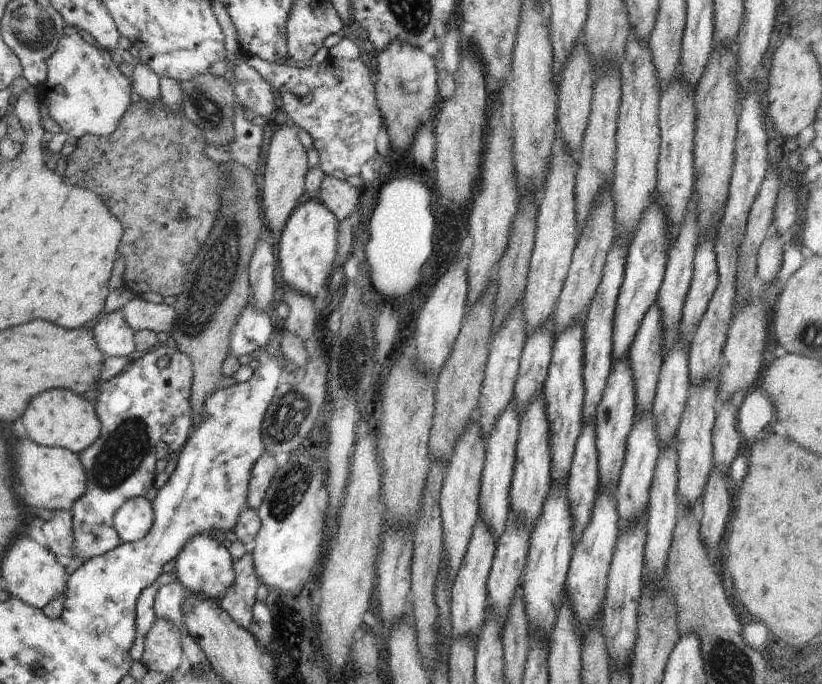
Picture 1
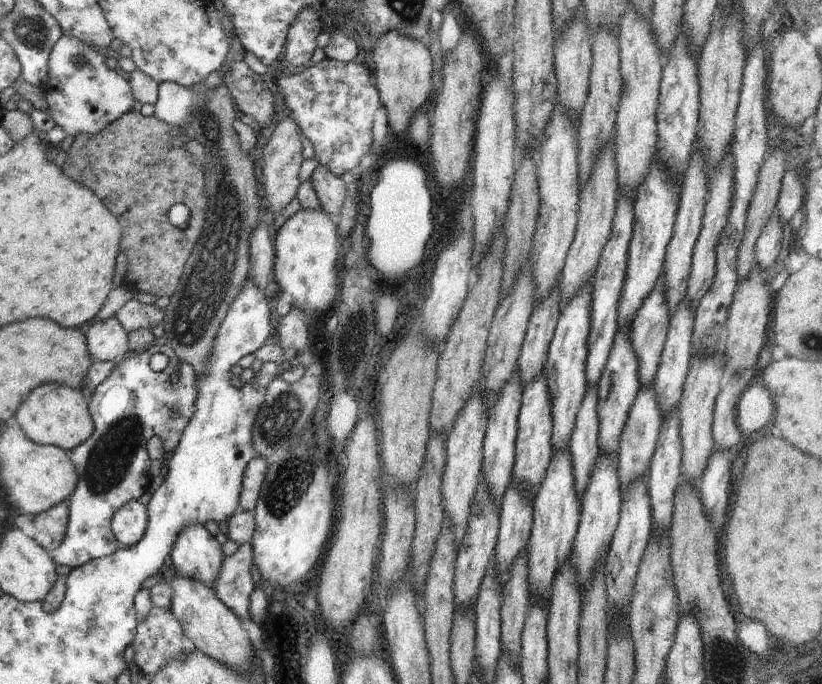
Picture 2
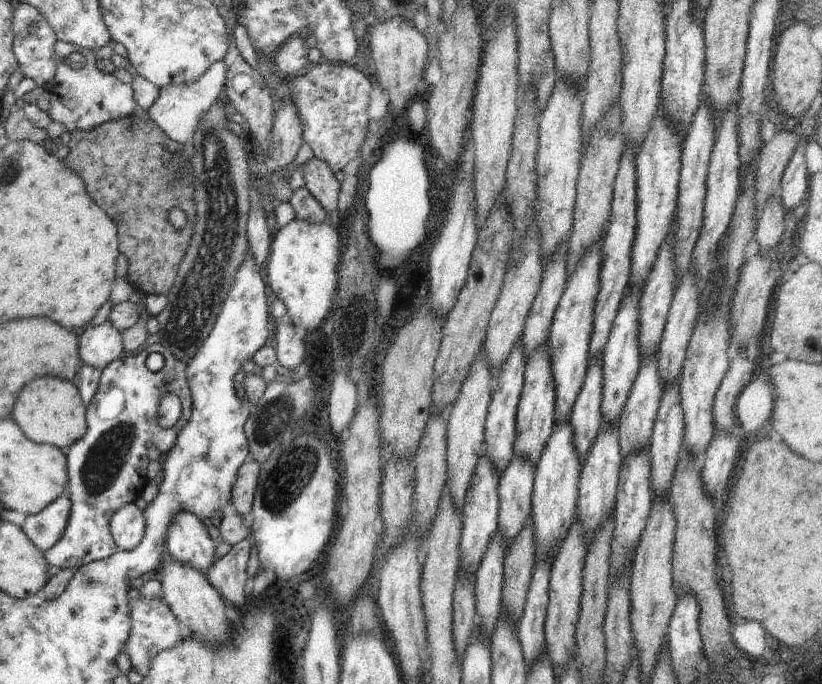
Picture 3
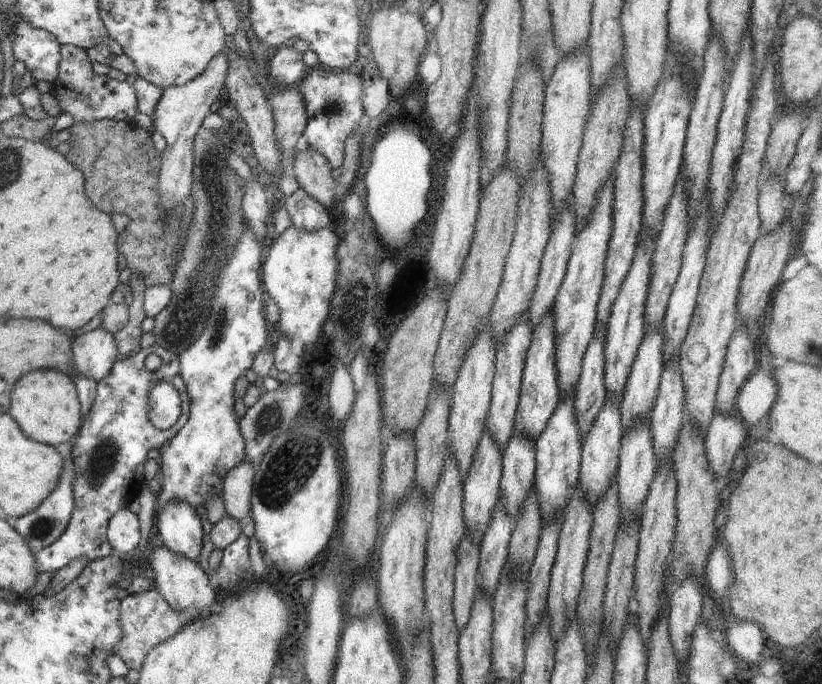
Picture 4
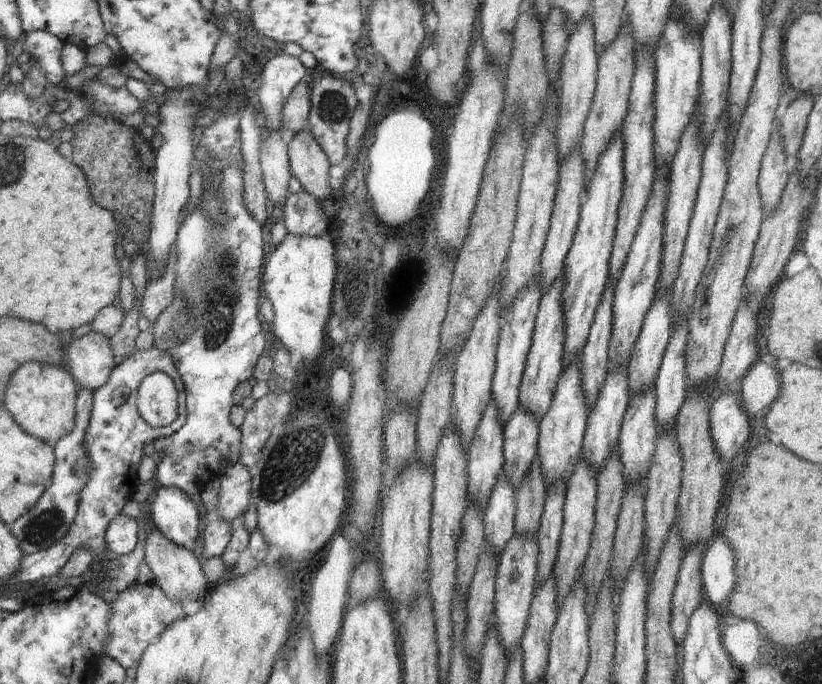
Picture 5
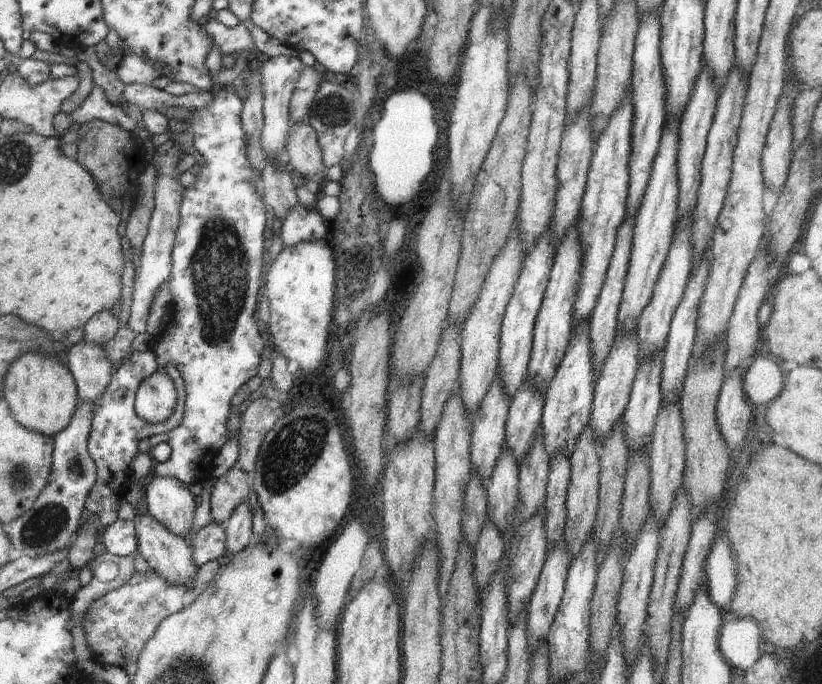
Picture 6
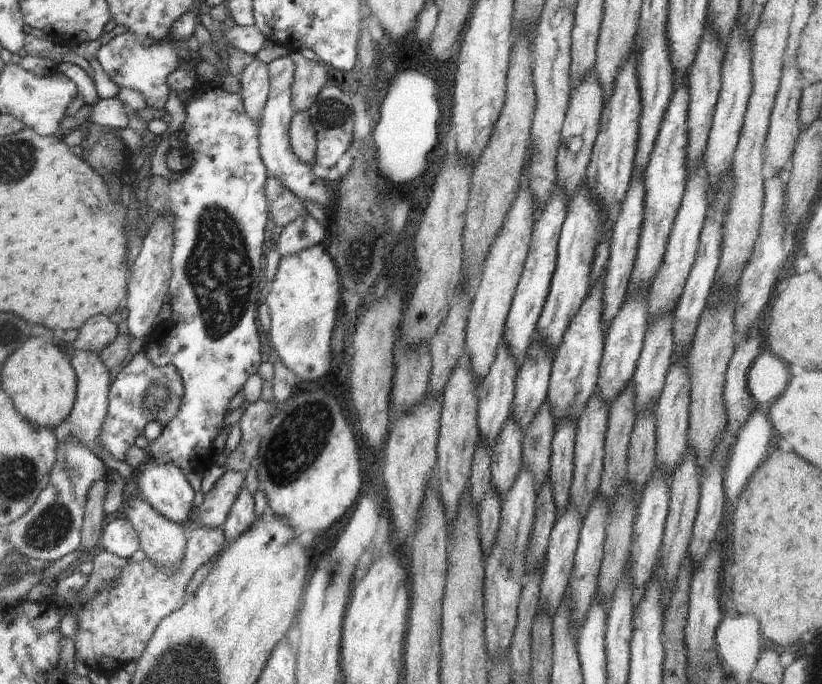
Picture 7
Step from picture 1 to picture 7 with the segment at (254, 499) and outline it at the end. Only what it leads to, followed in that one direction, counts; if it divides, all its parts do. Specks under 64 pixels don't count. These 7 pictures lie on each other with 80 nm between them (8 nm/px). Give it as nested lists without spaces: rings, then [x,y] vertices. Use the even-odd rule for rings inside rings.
[[[226,470],[214,483],[212,489],[199,497],[194,511],[200,511],[200,522],[204,526],[221,527],[245,485],[245,474]]]

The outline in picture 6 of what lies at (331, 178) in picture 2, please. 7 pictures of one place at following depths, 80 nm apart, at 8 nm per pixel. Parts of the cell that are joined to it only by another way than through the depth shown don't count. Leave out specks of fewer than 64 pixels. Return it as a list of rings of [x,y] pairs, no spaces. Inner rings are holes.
[[[308,121],[291,127],[292,135],[285,147],[289,166],[294,172],[302,176],[308,185],[321,189],[326,182],[322,176],[322,169],[325,166],[317,133],[308,124]]]

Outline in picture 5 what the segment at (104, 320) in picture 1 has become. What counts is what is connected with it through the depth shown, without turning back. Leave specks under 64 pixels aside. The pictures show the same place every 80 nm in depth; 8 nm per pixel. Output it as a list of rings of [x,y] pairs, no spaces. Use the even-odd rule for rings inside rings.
[[[94,331],[81,338],[68,339],[68,362],[71,368],[70,374],[75,378],[76,384],[92,392],[108,382],[110,373],[115,367],[109,339]]]

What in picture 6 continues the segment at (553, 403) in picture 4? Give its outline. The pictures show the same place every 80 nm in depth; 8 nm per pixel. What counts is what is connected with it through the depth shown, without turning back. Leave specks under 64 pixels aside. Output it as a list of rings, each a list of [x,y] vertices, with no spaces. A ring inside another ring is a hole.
[[[577,224],[567,230],[559,243],[555,262],[550,271],[550,278],[538,311],[533,330],[533,345],[528,363],[525,382],[535,385],[535,388],[545,396],[550,381],[554,378],[558,365],[566,352],[573,332],[572,319],[575,298],[578,292],[580,245],[577,239]]]

